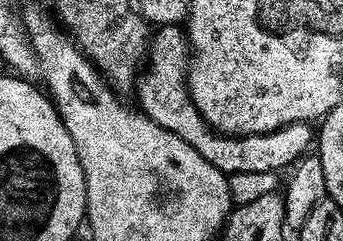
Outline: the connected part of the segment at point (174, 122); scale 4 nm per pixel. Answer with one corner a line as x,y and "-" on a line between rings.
165,23
152,34
145,66
133,88
133,95
139,98
138,110
161,125
161,129
177,133
181,141
193,145
193,149
197,149
197,153
201,153
209,165
221,169
228,177
237,173
279,173
282,167
290,168
312,150
311,123
291,123
280,131
270,131
264,135
221,135
213,130
201,117
197,105
193,105
191,94
187,91
190,58
191,48
182,26

